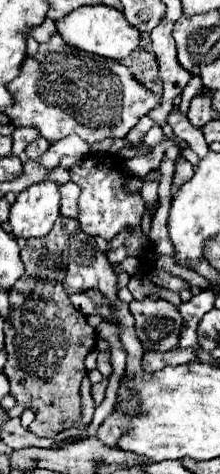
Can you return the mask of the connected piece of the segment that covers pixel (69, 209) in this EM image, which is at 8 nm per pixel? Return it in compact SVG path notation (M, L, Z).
M68 181L62 185L62 215L78 217L78 197L80 189L76 183Z

